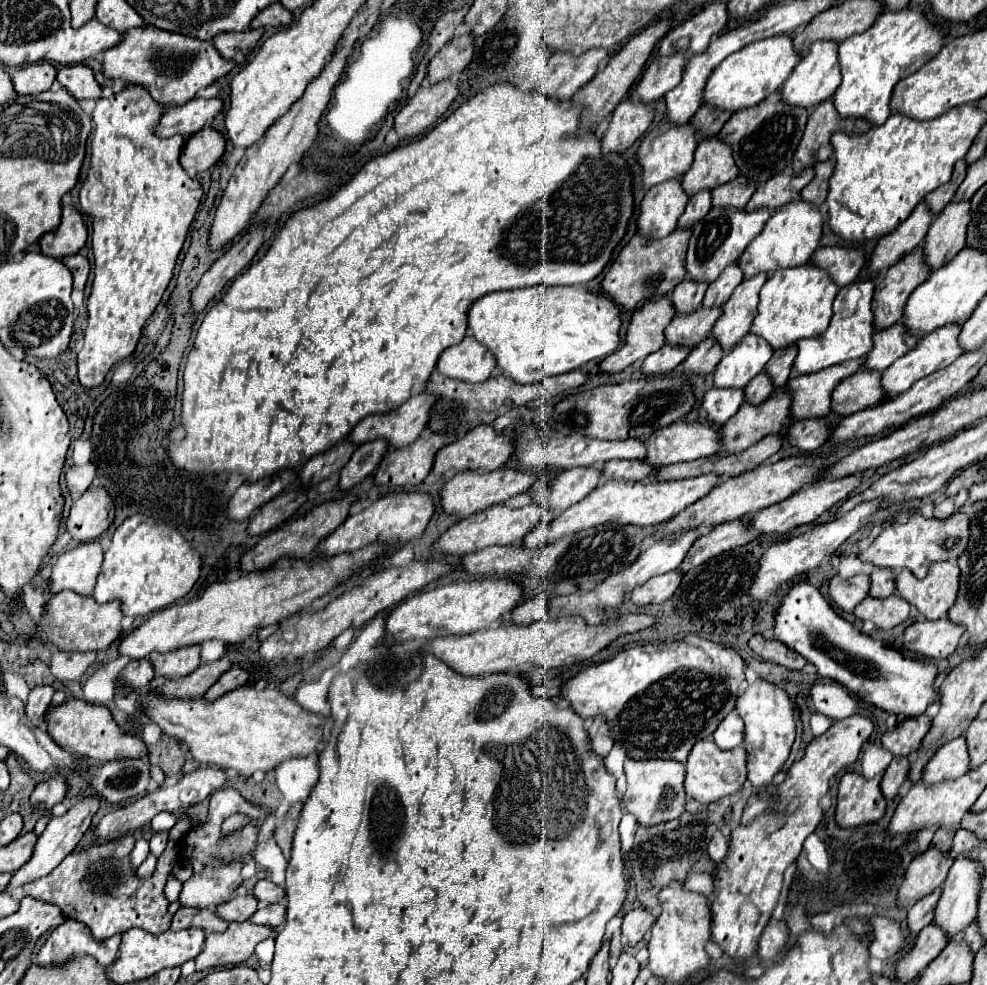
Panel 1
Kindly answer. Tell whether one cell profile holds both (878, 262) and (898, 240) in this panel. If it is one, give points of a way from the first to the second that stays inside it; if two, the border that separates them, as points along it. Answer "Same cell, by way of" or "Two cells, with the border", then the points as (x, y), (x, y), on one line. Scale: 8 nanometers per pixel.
Same cell, by way of (892, 255)

